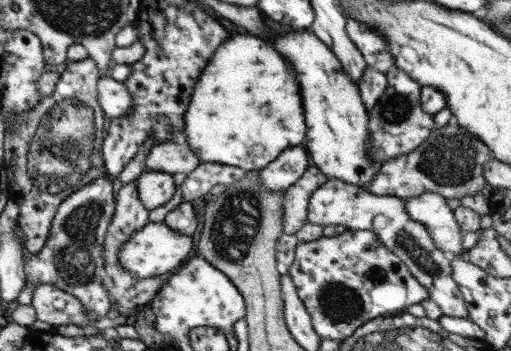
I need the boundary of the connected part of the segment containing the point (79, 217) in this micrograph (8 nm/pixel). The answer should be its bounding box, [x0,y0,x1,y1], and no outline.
[17,174,113,317]

